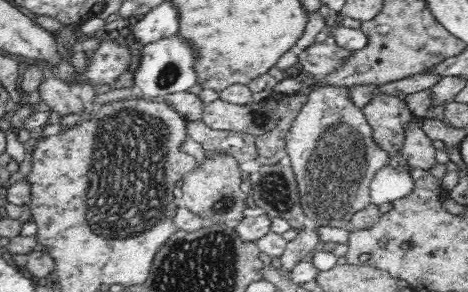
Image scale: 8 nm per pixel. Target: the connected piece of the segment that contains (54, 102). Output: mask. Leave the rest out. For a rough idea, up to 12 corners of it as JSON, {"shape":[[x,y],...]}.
{"shape":[[44,75],[38,92],[54,116],[83,112],[77,91]]}

